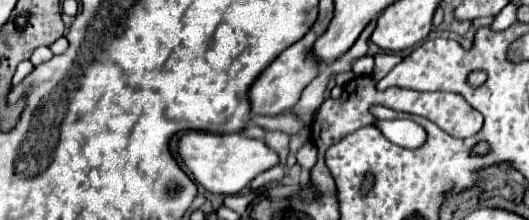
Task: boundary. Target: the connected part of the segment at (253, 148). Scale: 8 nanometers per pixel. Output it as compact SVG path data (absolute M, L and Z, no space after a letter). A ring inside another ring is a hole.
M185 132L177 140L177 154L183 160L191 178L213 194L239 194L259 172L277 164L277 154L265 146L263 140L247 138L239 132L233 134L209 134L209 132Z

